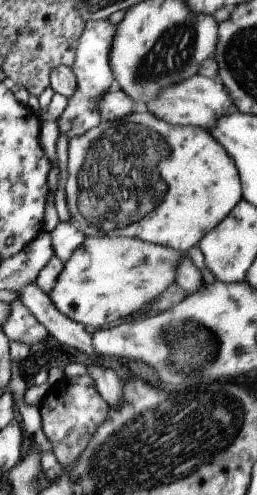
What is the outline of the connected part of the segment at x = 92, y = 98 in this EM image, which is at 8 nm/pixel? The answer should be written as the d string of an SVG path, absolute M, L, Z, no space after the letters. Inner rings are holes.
M108 19L93 20L86 21L84 32L78 39L76 58L71 66L76 76L76 92L67 100L66 109L56 120L59 131L68 139L86 134L90 128L96 128L103 121L98 110L98 102L111 87L115 86L114 76L110 70L110 48L114 34L116 34L116 26Z

